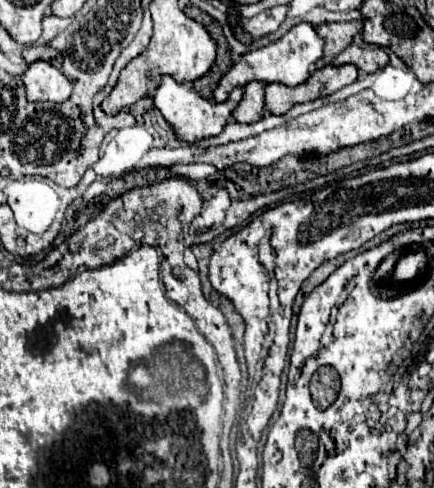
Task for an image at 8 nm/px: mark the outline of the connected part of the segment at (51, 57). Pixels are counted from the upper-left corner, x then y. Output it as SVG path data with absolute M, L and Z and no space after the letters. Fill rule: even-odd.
M29 45L29 47L25 47L23 49L23 59L27 61L27 65L31 65L33 61L47 61L57 69L61 69L61 63L63 63L61 53L47 47L47 45Z

